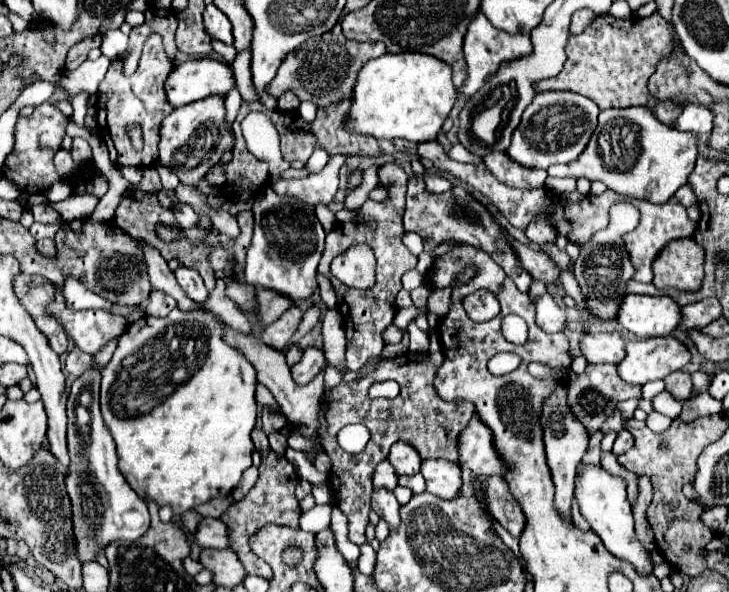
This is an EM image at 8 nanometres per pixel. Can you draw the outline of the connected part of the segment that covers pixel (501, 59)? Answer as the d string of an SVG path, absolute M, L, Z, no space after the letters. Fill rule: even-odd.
M478 11L464 39L464 55L468 63L468 79L464 87L460 87L460 91L464 95L474 95L490 77L498 73L502 63L532 55L532 41L530 41L530 35L504 35L504 31L496 31L496 27L492 27L492 23L488 23L488 19L484 19L484 15L480 15Z

